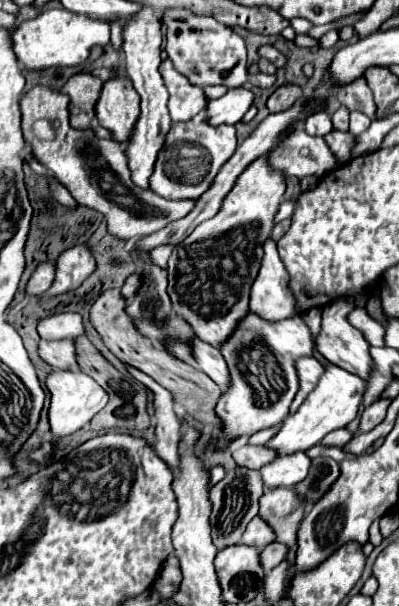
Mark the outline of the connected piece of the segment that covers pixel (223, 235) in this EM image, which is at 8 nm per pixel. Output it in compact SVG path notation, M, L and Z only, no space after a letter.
M268 153L250 163L226 195L218 215L200 223L168 259L168 295L174 313L186 319L202 341L218 349L248 315L250 287L264 255L262 245L272 233L274 215L286 191L286 175L274 171L266 159Z

